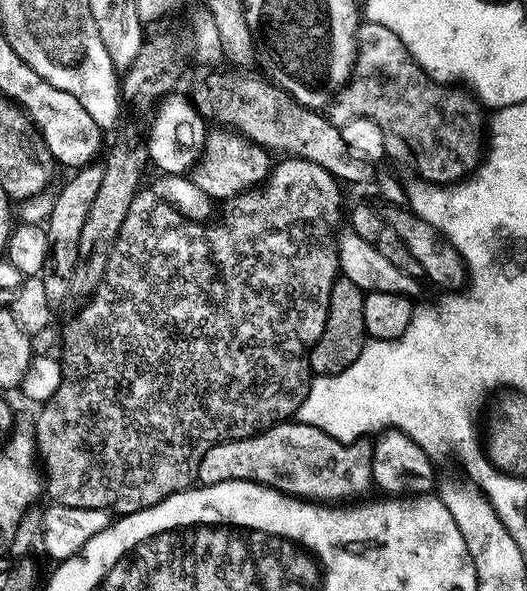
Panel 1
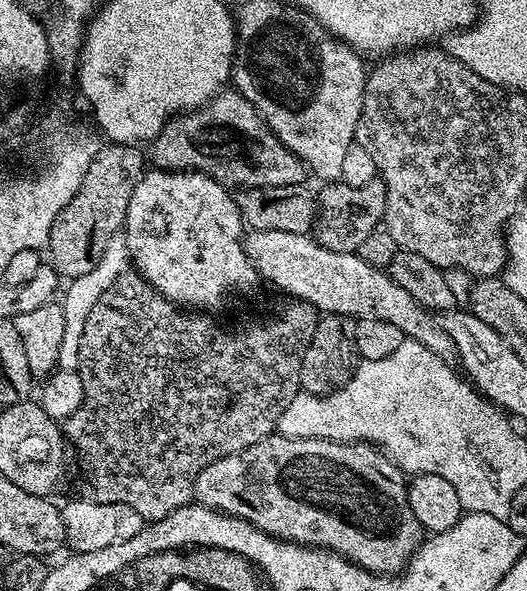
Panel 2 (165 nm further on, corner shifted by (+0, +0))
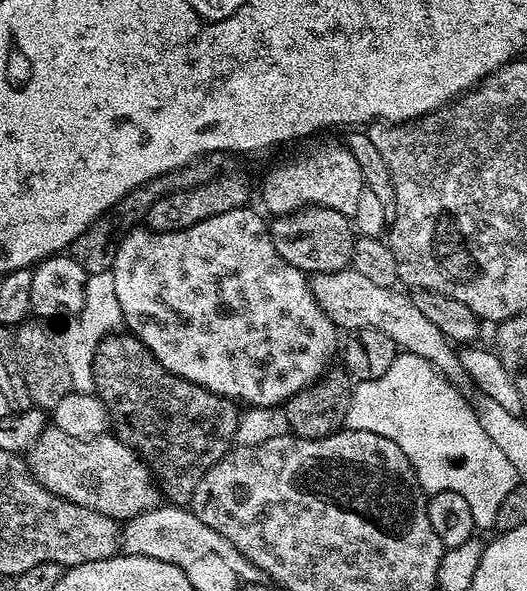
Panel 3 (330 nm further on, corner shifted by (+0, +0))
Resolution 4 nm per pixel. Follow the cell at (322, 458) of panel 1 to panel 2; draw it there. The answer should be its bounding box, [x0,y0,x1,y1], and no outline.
[194,434,426,574]

